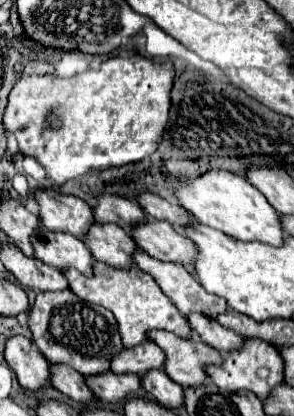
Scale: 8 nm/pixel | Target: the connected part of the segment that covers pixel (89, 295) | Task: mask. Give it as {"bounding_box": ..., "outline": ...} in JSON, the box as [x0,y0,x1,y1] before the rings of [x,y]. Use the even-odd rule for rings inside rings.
{"bounding_box":[65,262,195,348],"outline":[[[95,262],[95,276],[93,278],[81,276],[79,272],[73,272],[73,268],[65,270],[65,276],[69,280],[71,292],[75,292],[79,298],[83,298],[87,302],[101,304],[113,312],[113,316],[117,318],[119,330],[121,330],[123,344],[127,348],[135,348],[137,344],[143,344],[149,338],[151,330],[169,330],[169,332],[173,332],[185,340],[195,338],[195,332],[189,326],[189,322],[185,320],[185,316],[181,316],[177,312],[177,308],[161,292],[157,282],[149,274],[143,274],[137,268],[119,270],[119,268]]]}

